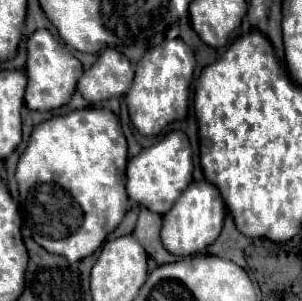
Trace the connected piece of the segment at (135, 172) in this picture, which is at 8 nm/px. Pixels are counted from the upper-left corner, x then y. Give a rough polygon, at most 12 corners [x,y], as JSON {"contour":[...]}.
{"contour":[[182,131],[128,161],[128,197],[168,213],[192,181]]}

